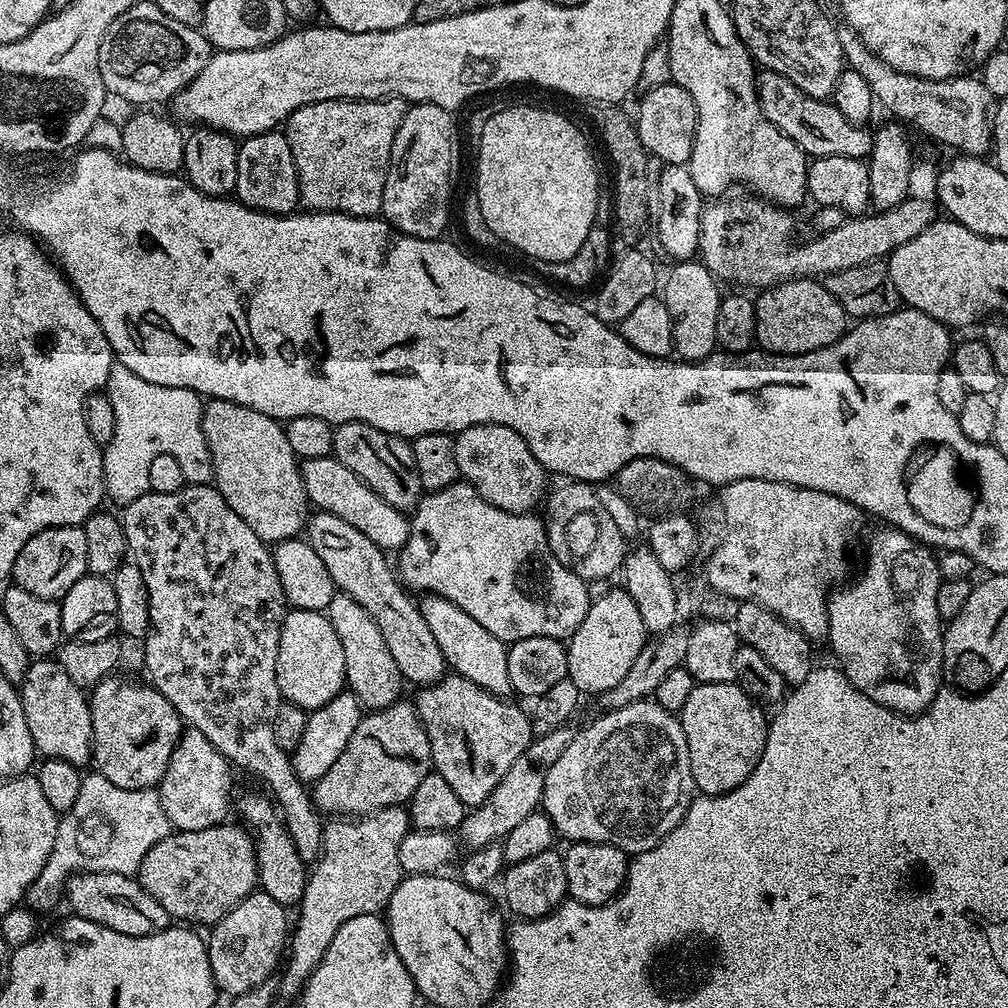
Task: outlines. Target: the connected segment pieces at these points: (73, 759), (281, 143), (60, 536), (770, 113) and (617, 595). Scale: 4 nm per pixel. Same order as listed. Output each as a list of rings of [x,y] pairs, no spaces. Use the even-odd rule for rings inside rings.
[[[36,658],[29,663],[26,678],[18,686],[22,710],[26,714],[26,726],[30,726],[30,738],[37,753],[49,760],[61,760],[77,766],[84,766],[92,760],[92,723],[88,709],[89,697],[85,689],[79,688],[62,670],[62,666],[52,658]]]
[[[273,130],[239,141],[236,149],[238,178],[235,199],[255,212],[269,212],[272,216],[286,216],[297,211],[300,204],[300,183],[290,154],[290,142],[283,131]]]
[[[83,527],[47,528],[34,534],[34,538],[22,546],[14,562],[11,579],[17,588],[30,590],[30,594],[38,594],[38,598],[59,602],[64,599],[66,590],[70,590],[70,586],[74,586],[74,582],[82,579],[87,572],[86,534]]]
[[[761,71],[756,78],[756,93],[762,114],[766,114],[766,118],[774,122],[774,126],[778,126],[778,130],[782,130],[782,134],[786,134],[786,138],[793,140],[809,157],[845,156],[864,160],[872,148],[873,133],[867,132],[867,127],[842,118],[842,110],[838,110],[835,104],[810,98],[810,94],[798,90],[798,86],[782,74]]]
[[[609,587],[599,593],[589,603],[586,610],[586,618],[582,618],[582,626],[574,630],[574,634],[569,636],[566,641],[568,649],[568,679],[574,682],[582,694],[599,694],[610,690],[610,686],[618,686],[626,674],[630,674],[630,666],[634,666],[634,658],[638,658],[638,650],[646,642],[646,629],[642,622],[642,614],[638,614],[638,606],[634,606],[634,598],[624,591],[623,587]]]

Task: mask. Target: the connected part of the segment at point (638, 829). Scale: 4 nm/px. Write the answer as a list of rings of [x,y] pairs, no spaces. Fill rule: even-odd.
[[[652,698],[600,715],[604,716],[577,731],[570,746],[562,750],[558,762],[550,766],[540,799],[542,811],[548,815],[557,833],[565,836],[565,841],[609,844],[626,854],[639,854],[650,850],[662,842],[666,834],[673,832],[692,805],[694,785],[686,734],[679,719]]]

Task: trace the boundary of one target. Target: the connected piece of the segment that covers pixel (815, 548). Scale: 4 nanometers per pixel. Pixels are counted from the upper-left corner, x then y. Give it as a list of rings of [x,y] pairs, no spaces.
[[[773,480],[730,482],[723,485],[719,492],[718,504],[724,509],[725,530],[722,542],[707,557],[707,587],[741,602],[753,600],[756,604],[766,606],[766,610],[797,628],[809,640],[823,641],[828,635],[828,584],[836,586],[845,579],[843,576],[848,572],[848,547],[855,542],[856,532],[863,530],[865,513],[834,494]]]

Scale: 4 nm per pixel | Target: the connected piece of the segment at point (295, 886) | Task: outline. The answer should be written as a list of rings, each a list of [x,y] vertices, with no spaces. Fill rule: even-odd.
[[[267,795],[264,796],[244,796],[241,800],[239,797],[238,800],[238,808],[240,804],[240,812],[244,815],[243,823],[254,830],[256,878],[259,887],[266,894],[270,894],[274,902],[285,906],[291,906],[291,904],[296,906],[299,905],[308,885],[310,868],[298,854],[275,803]]]

